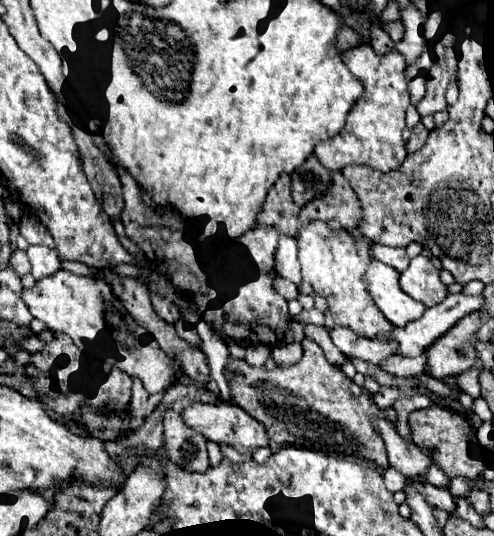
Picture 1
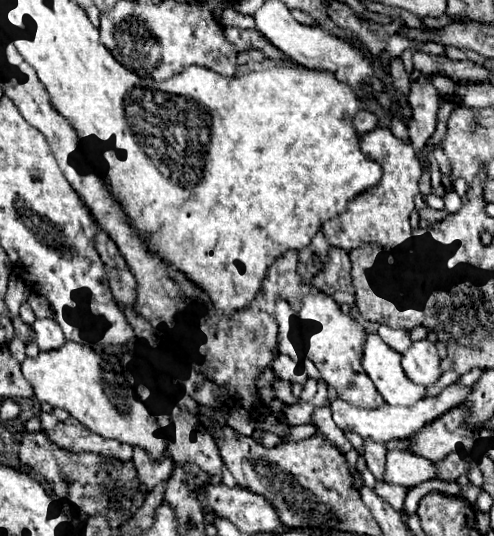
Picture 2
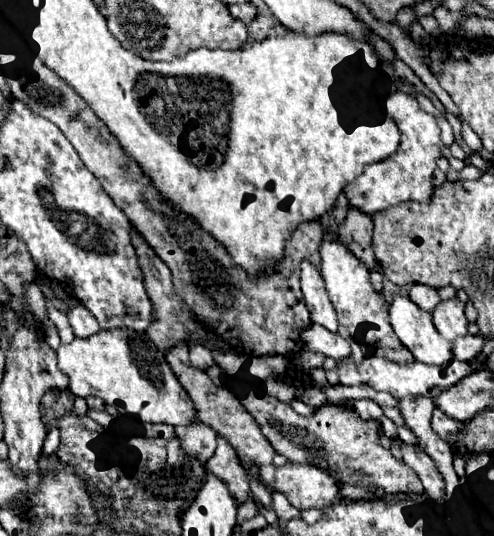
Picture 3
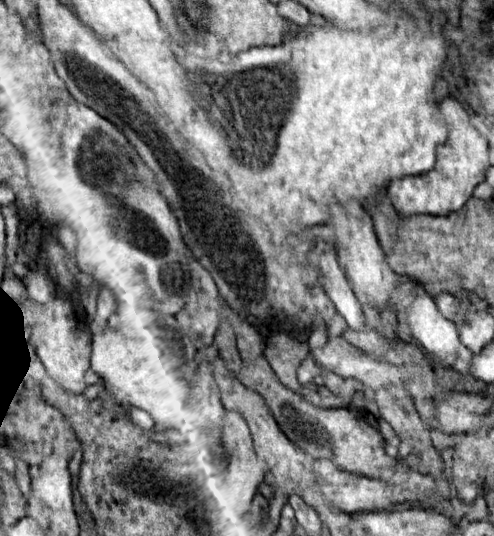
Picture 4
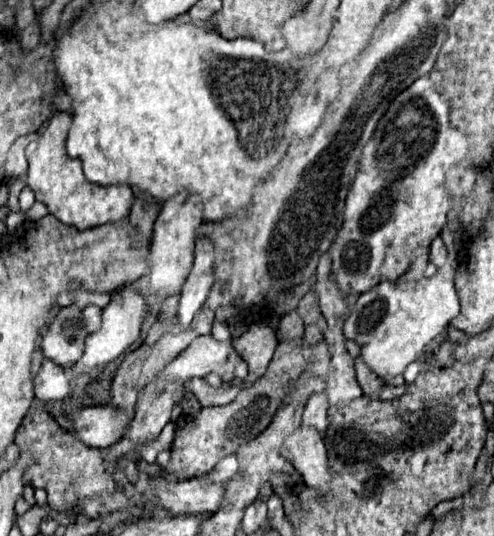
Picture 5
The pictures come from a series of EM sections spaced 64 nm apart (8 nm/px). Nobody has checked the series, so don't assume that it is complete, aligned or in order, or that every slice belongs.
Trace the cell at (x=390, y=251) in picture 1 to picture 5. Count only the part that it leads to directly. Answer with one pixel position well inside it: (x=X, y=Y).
(x=92, y=316)

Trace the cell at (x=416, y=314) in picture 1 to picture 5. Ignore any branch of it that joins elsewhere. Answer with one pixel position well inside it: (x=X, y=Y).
(x=122, y=318)

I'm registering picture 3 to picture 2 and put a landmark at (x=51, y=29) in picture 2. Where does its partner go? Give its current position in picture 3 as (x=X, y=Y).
(x=57, y=21)

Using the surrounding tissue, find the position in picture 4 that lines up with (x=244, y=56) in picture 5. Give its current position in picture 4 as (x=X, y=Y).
(x=260, y=65)

